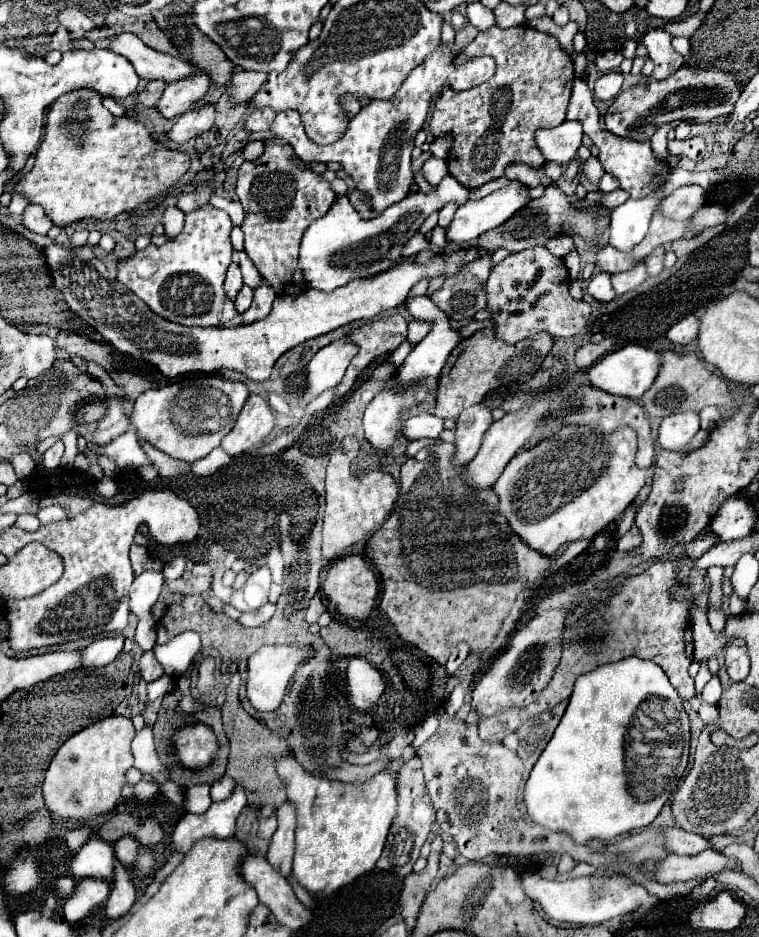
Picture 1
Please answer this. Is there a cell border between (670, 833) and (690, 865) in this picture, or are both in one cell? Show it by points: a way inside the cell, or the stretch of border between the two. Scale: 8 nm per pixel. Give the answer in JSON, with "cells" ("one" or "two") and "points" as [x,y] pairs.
{"cells":"two","points":[[670,853],[694,856],[699,855],[701,852],[704,851],[716,851]]}

